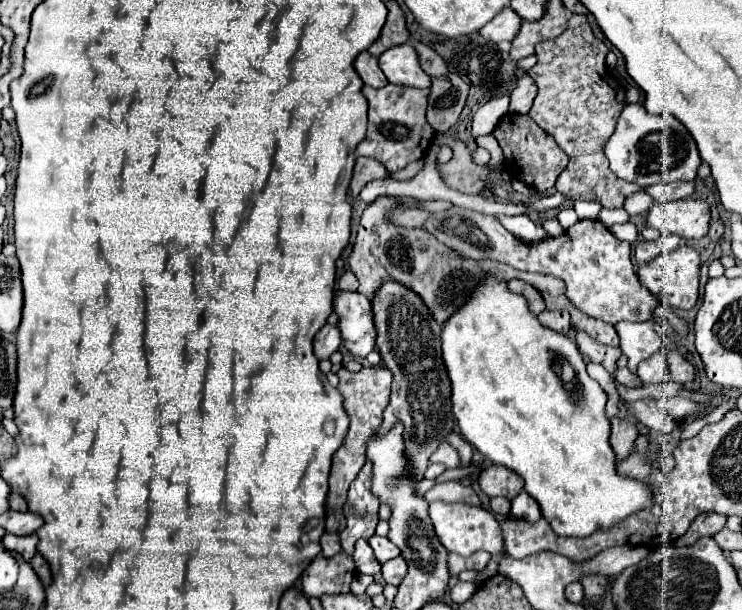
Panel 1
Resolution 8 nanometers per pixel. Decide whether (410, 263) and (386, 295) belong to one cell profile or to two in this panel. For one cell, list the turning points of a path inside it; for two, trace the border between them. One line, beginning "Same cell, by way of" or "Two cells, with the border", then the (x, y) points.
Two cells, with the border (371, 301), (374, 298), (375, 292), (385, 282), (391, 280), (400, 282), (411, 288), (413, 292), (416, 292), (423, 299), (435, 320), (441, 325)

